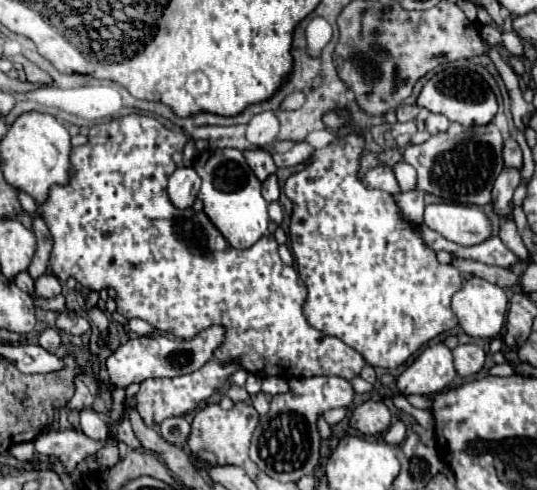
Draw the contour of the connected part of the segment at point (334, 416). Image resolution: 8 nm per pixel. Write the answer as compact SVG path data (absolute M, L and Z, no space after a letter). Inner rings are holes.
M346 407L334 408L324 412L324 419L330 426L334 426L348 417L348 409Z

